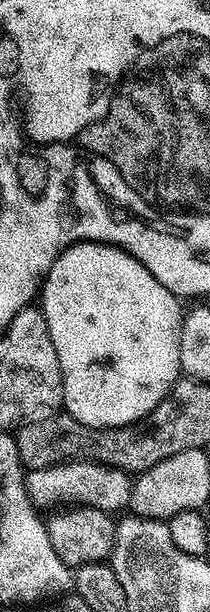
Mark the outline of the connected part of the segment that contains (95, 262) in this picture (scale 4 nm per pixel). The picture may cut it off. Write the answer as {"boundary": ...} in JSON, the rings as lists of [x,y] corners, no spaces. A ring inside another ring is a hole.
{"boundary":[[[73,243],[51,265],[51,269],[45,274],[44,284],[39,292],[39,306],[45,312],[47,329],[51,333],[51,345],[55,345],[55,353],[59,357],[59,369],[63,377],[63,400],[64,410],[75,421],[92,427],[122,427],[128,423],[135,423],[143,418],[159,401],[165,399],[165,394],[173,388],[179,376],[182,374],[181,362],[179,361],[179,337],[181,336],[181,321],[183,318],[182,308],[173,307],[179,303],[178,296],[173,295],[135,257],[127,252],[111,247],[108,243]]]}

